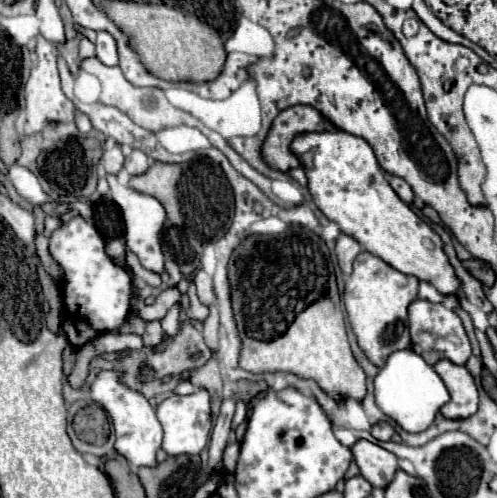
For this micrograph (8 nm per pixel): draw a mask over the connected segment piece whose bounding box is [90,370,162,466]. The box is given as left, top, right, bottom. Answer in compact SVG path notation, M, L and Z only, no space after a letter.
M102 370L90 384L90 398L98 402L110 416L116 434L116 452L120 452L130 464L156 466L156 452L162 444L162 426L156 418L156 410L150 406L146 396L120 382L120 372Z

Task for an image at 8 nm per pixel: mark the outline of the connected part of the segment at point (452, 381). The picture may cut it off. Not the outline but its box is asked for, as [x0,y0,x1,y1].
[434,360,478,420]

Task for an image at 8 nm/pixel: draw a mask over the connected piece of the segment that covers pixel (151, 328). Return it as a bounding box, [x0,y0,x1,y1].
[142,321,164,348]

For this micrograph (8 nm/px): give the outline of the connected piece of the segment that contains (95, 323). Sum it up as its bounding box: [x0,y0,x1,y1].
[50,216,132,346]

